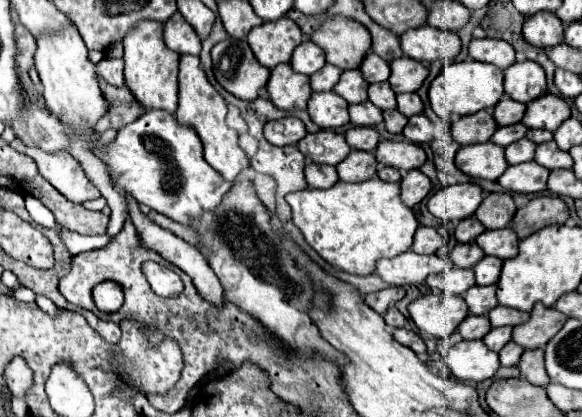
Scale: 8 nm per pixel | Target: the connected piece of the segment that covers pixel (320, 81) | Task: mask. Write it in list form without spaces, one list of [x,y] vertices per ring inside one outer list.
[[[326,64],[322,70],[318,70],[318,72],[314,72],[314,74],[310,76],[310,86],[312,86],[314,92],[332,90],[334,84],[338,82],[340,74],[342,74],[340,68],[336,68],[336,66],[332,66],[332,64]]]

